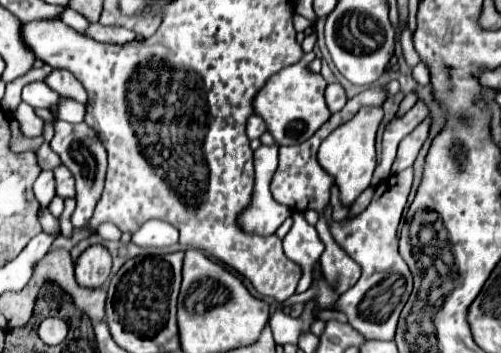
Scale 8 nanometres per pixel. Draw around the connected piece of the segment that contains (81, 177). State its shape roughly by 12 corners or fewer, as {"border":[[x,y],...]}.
{"border":[[55,122],[51,148],[77,180],[75,228],[101,198],[107,152],[83,124]]}

